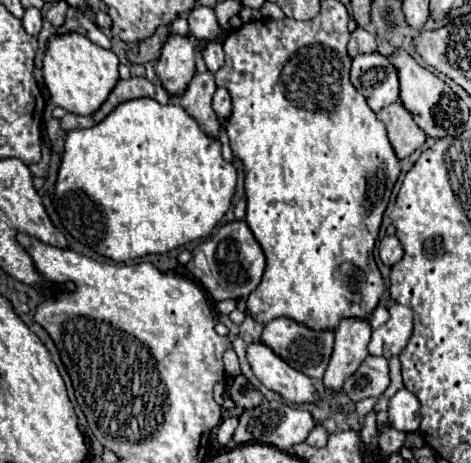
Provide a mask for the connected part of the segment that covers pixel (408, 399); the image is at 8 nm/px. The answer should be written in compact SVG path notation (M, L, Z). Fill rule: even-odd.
M400 389L388 405L388 419L398 431L416 431L420 427L420 401L408 389Z

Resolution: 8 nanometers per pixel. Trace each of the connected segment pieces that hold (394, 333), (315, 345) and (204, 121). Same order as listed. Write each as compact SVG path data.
M394 303L390 307L390 319L378 329L374 329L372 341L368 345L368 353L376 357L386 357L386 359L398 355L406 345L408 337L412 335L412 325L414 325L412 309L406 305Z
M278 317L278 319L272 319L270 323L266 323L264 333L262 333L262 343L272 347L294 369L306 373L312 379L322 379L322 375L330 363L330 357L332 357L334 331L314 331L302 323L296 323L294 319Z
M196 73L192 81L188 83L188 89L180 95L180 105L202 125L202 129L208 135L218 137L220 123L216 113L212 111L212 95L216 93L214 75L208 73Z

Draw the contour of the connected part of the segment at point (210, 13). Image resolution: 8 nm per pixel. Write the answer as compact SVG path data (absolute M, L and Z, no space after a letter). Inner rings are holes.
M194 7L188 15L188 23L190 23L190 33L196 37L196 39L214 39L220 35L220 27L218 27L218 21L216 21L216 15L214 15L214 9L212 7Z

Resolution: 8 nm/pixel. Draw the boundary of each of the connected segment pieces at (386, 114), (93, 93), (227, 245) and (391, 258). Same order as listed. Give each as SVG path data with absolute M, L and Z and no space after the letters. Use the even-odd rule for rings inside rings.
M396 101L384 107L376 115L386 125L388 139L398 159L412 155L416 149L420 149L426 143L426 133L416 125L416 121L412 119L412 113L408 113L402 101Z
M68 33L64 37L50 39L44 55L42 71L44 71L46 89L50 94L44 112L44 123L52 118L52 110L55 107L62 107L68 113L76 113L76 115L96 113L120 79L116 53L94 45L84 35L78 35L78 33Z
M232 221L226 223L218 229L216 235L212 235L208 241L200 243L196 251L202 251L208 261L208 273L196 269L194 261L192 267L190 263L186 265L188 271L206 287L206 291L214 297L214 301L224 301L224 299L246 299L262 281L264 269L266 269L266 257L262 253L260 243L254 239L250 227L246 221Z
M388 235L380 241L378 251L380 251L380 259L382 259L382 263L386 267L392 267L394 263L398 263L404 257L404 251L402 251L400 241L396 237L388 237Z

